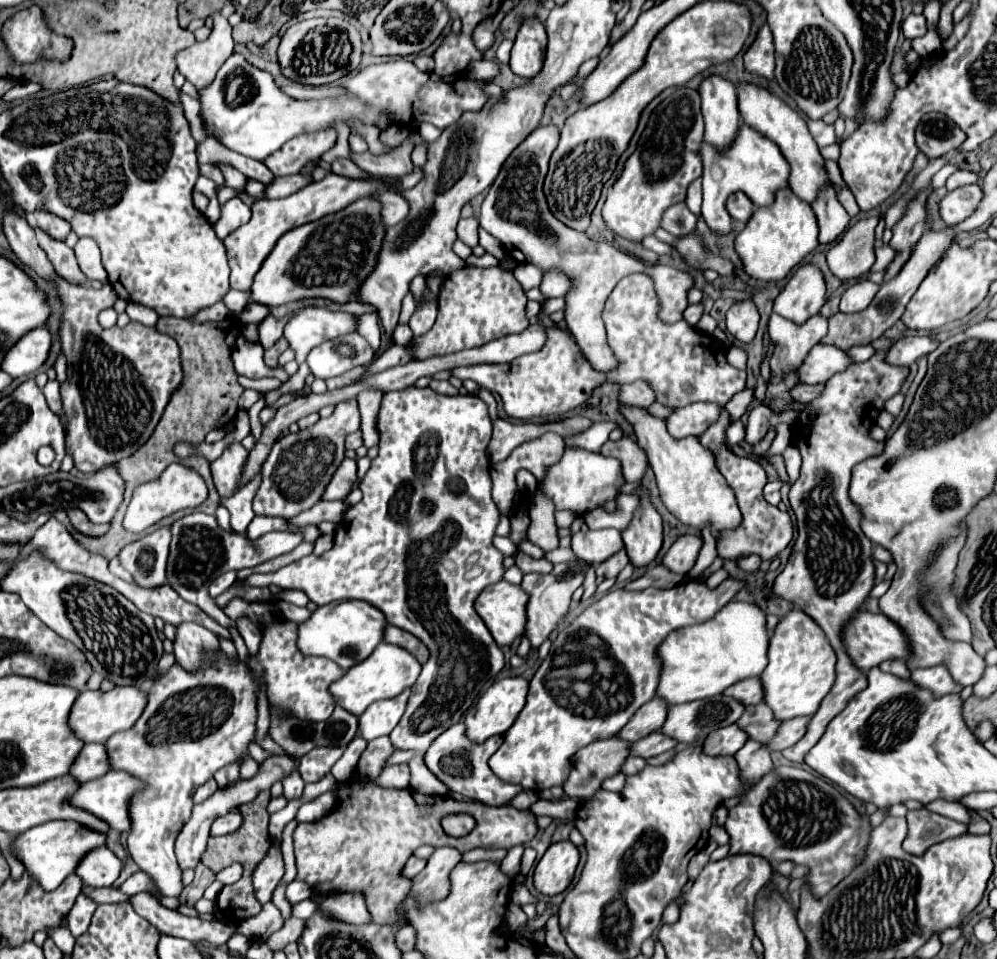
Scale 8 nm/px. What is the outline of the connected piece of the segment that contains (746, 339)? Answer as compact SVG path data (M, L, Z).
M752 299L738 301L726 311L728 331L742 343L750 343L754 339L758 321L760 321L760 315L758 315L758 309Z

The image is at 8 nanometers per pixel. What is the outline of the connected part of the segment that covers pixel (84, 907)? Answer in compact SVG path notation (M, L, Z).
M84 893L78 895L74 907L68 913L68 929L74 937L80 937L82 933L86 933L86 929L90 927L90 919L92 913L96 911L96 901L92 901L90 897L86 897Z

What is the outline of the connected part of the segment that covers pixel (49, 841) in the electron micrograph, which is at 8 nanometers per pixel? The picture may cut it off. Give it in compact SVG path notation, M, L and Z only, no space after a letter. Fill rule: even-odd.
M48 821L42 825L36 825L34 829L28 829L26 833L16 835L10 841L10 851L16 855L16 859L22 861L26 867L26 873L34 877L34 881L44 891L54 891L70 873L76 871L78 861L94 847L104 845L104 835L86 829L84 825L78 825L76 821Z

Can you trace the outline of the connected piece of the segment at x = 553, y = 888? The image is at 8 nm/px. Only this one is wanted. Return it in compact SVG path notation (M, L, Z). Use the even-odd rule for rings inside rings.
M558 841L548 847L534 869L534 885L544 895L562 893L574 879L578 849L572 841Z

